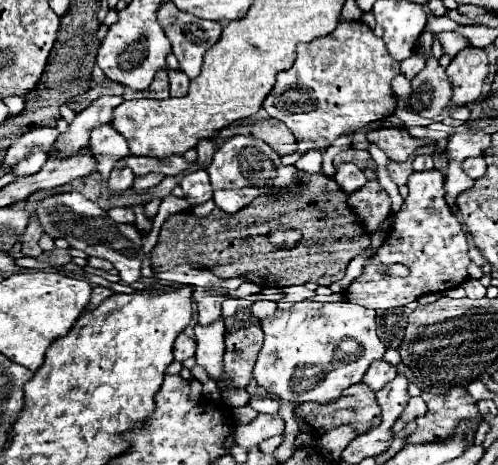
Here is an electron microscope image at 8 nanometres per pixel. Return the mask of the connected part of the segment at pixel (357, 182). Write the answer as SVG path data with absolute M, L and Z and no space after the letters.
M344 163L336 169L334 175L336 183L342 187L342 191L346 193L356 193L358 189L362 189L366 185L366 175L362 173L362 169L358 169L354 163Z

